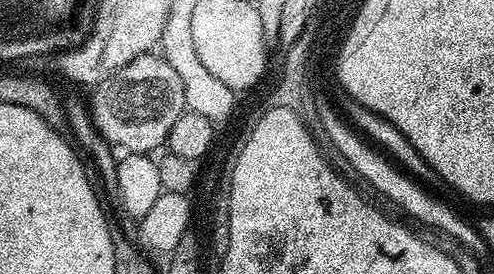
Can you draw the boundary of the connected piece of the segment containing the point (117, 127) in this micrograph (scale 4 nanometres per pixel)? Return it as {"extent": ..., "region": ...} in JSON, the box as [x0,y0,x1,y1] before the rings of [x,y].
{"extent":[89,55,187,154],"region":[[[144,55],[90,90],[89,110],[97,131],[116,150],[150,154],[166,142],[173,123],[187,109],[181,75],[162,55]]]}

